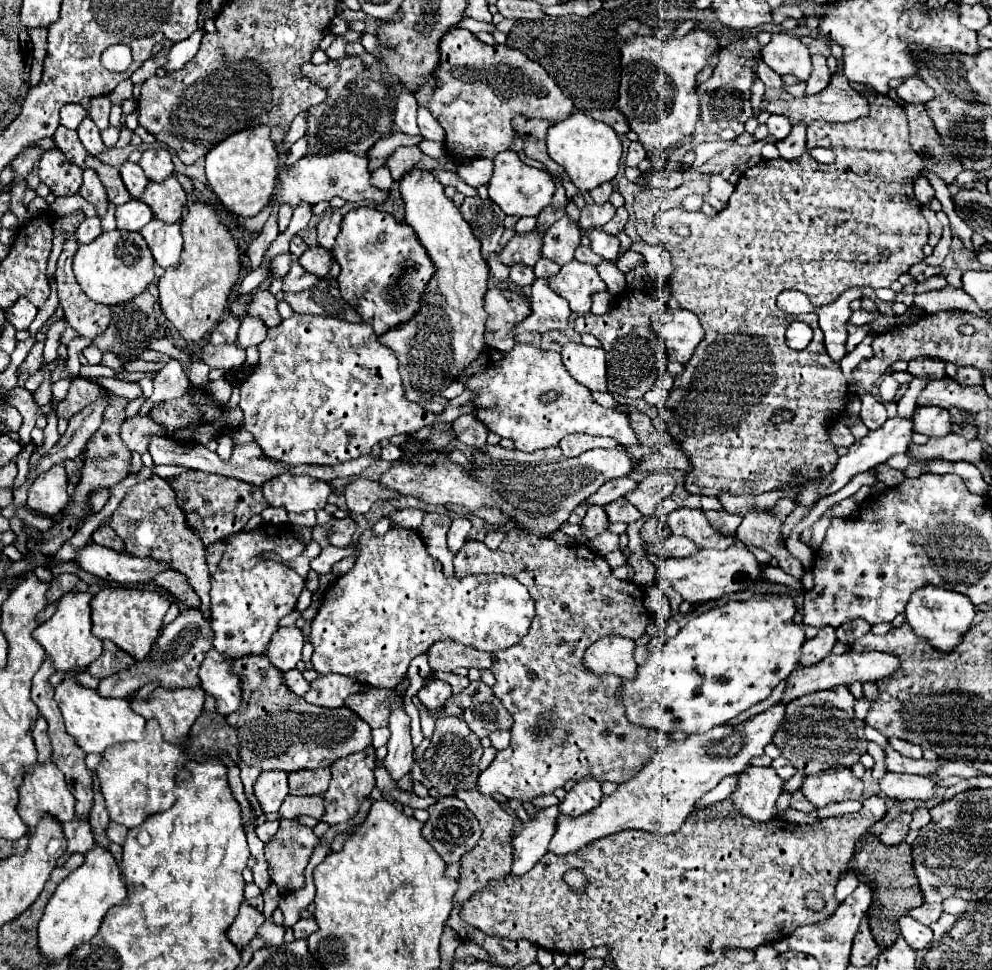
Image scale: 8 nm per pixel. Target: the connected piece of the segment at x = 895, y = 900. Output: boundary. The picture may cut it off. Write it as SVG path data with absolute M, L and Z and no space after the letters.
M878 838L862 840L862 846L856 848L856 854L850 862L850 868L856 872L860 882L868 882L874 888L872 908L870 908L870 926L880 948L890 948L900 936L898 918L908 914L912 908L924 904L920 884L912 864L912 846L902 842L898 846L886 846Z

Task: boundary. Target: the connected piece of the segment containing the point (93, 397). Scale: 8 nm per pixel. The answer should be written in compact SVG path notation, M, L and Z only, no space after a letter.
M74 378L68 390L68 396L58 404L58 416L70 418L72 414L80 412L82 408L96 401L100 394L102 394L102 388L98 383L86 378Z

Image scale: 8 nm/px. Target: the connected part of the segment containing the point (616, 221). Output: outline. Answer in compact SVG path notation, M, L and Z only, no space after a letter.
M622 206L622 208L616 210L616 216L614 216L608 224L604 224L604 230L606 230L608 234L618 234L618 232L624 230L626 222L628 222L628 210Z

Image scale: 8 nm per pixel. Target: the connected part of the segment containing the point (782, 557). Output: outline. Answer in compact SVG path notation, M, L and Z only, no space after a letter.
M752 510L750 514L744 516L742 524L738 526L736 540L742 542L748 548L756 546L756 548L762 548L762 550L770 552L778 560L778 566L786 574L802 580L804 568L798 560L794 560L788 554L788 550L784 546L784 540L780 538L780 526L782 524L776 522L774 518L770 518L764 510Z

